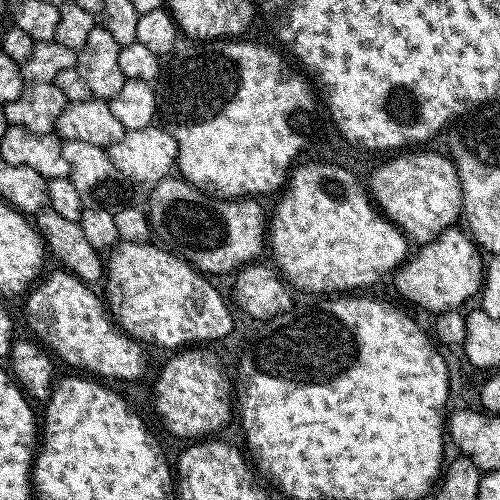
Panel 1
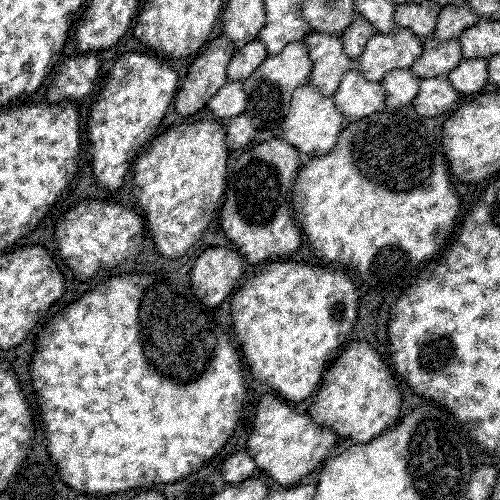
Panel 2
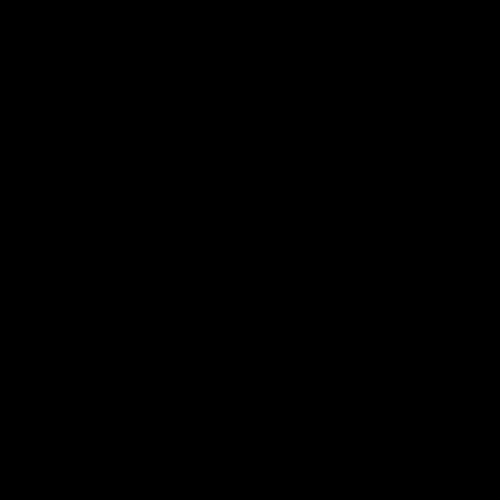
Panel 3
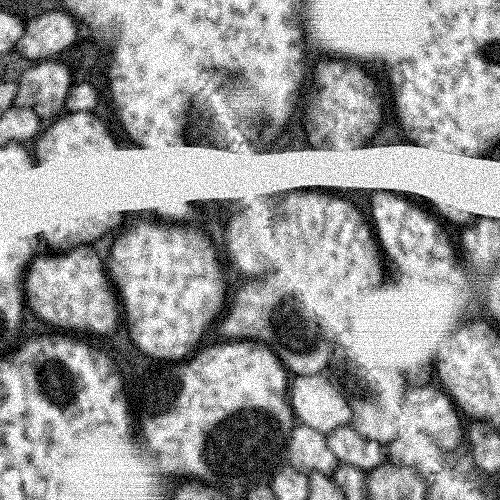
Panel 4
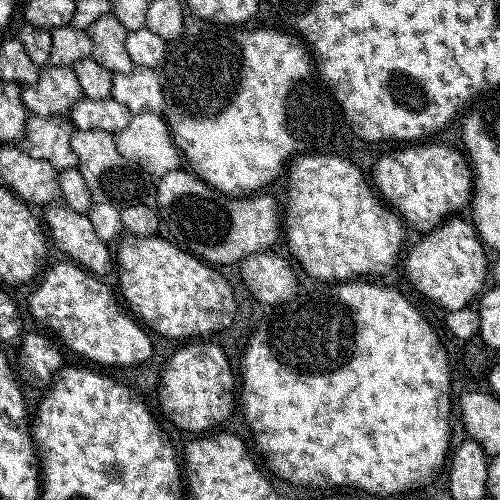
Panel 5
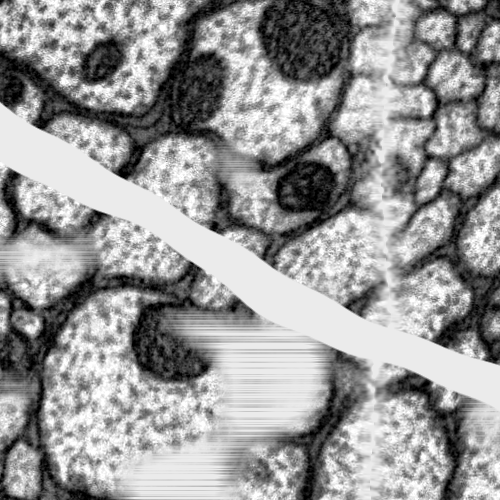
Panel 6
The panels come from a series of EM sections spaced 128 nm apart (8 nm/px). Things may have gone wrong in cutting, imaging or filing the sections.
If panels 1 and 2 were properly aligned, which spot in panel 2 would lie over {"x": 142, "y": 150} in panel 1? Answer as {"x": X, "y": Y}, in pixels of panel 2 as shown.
{"x": 313, "y": 117}

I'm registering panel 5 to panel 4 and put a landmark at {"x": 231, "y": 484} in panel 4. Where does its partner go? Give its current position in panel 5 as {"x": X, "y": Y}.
{"x": 200, "y": 36}

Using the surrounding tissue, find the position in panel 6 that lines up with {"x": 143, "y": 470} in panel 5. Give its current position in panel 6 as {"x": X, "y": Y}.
{"x": 351, "y": 475}

